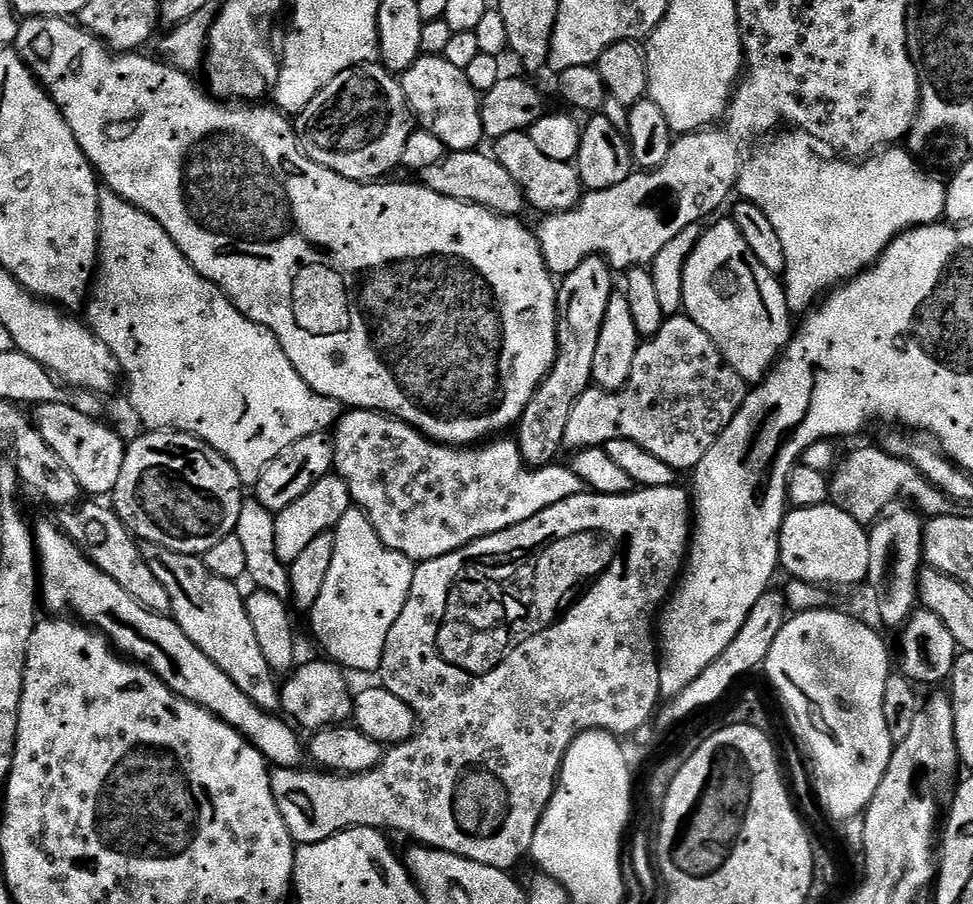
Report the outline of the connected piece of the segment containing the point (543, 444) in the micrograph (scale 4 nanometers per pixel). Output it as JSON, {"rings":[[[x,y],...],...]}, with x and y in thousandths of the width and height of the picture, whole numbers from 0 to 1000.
{"rings":[[[607,283],[594,294],[585,305],[575,311],[571,324],[571,398],[567,402],[567,410],[553,427],[549,440],[541,449],[534,468],[528,478],[528,486],[534,501],[544,518],[559,518],[562,513],[572,512],[576,496],[581,494],[582,467],[586,463],[586,454],[590,454],[590,445],[598,440],[598,436],[608,425],[610,409],[610,386],[615,383],[615,369],[619,369],[619,356],[623,352],[623,341],[627,338],[627,330],[631,326],[629,319],[631,298],[620,283]]]}

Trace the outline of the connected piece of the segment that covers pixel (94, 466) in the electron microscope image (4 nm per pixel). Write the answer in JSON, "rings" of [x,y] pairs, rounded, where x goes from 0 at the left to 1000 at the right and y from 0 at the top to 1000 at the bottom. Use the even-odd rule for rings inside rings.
{"rings":[[[73,445],[36,448],[35,468],[39,480],[47,485],[47,493],[68,511],[68,520],[80,529],[80,538],[95,551],[107,551],[121,538],[125,524],[125,511],[129,499],[126,487],[115,473],[106,469],[106,463],[84,458]],[[107,549],[107,550],[103,550]]]}

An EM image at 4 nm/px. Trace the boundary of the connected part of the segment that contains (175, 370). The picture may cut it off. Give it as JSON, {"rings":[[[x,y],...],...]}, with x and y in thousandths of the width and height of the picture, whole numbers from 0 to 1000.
{"rings":[[[107,210],[103,213],[101,304],[98,306],[97,317],[88,333],[89,345],[90,362],[115,388],[115,395],[119,397],[126,419],[127,416],[132,419],[132,447],[140,455],[141,462],[149,469],[147,472],[152,476],[190,478],[201,482],[220,498],[224,498],[224,502],[228,502],[238,512],[240,520],[245,520],[248,537],[261,538],[265,533],[265,529],[269,529],[269,519],[277,511],[282,511],[282,507],[286,507],[286,502],[290,502],[290,498],[298,498],[298,493],[302,493],[302,489],[310,489],[310,485],[319,485],[319,480],[336,479],[338,476],[344,475],[349,465],[351,448],[346,442],[340,442],[327,436],[314,424],[310,414],[306,414],[306,409],[302,409],[298,396],[294,396],[294,387],[290,387],[286,374],[282,374],[282,369],[277,365],[273,365],[273,361],[262,358],[260,354],[253,352],[234,333],[234,326],[228,320],[220,316],[212,308],[208,308],[208,303],[203,303],[203,299],[199,299],[197,291],[189,284],[187,277],[183,277],[179,263],[175,263],[175,259],[171,259],[171,254],[166,254],[166,250],[157,239],[150,237],[142,228],[129,223],[120,212],[114,210]]]}

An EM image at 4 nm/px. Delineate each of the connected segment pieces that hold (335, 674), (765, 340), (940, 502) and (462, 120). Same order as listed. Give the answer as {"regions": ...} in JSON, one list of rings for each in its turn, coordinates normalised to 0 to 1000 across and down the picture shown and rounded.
{"regions":[[[[336,728],[328,729],[321,730],[318,735],[309,733],[293,751],[297,751],[293,757],[291,753],[288,761],[288,783],[296,787],[295,791],[309,806],[312,804],[317,805],[316,808],[328,808],[349,803],[361,798],[364,792],[364,765],[363,762],[358,762],[357,750],[359,751],[359,749],[356,747],[355,740]]],[[[751,241],[739,243],[735,244],[737,248],[733,252],[728,250],[723,253],[723,261],[704,292],[702,344],[713,356],[717,356],[726,369],[730,369],[730,378],[738,383],[744,399],[765,419],[766,425],[776,427],[797,407],[802,393],[810,384],[810,377],[816,371],[816,354],[811,346],[806,316],[800,305],[783,294]]],[[[908,494],[880,496],[859,518],[859,523],[853,527],[853,553],[878,577],[895,582],[910,570],[911,563],[926,549],[934,553],[936,561],[947,572],[976,571],[980,566],[980,554],[974,550],[964,538],[960,538],[943,521],[933,509],[925,509],[922,504],[915,503]]],[[[454,60],[440,61],[433,61],[425,73],[410,85],[411,97],[415,101],[427,136],[442,148],[447,148],[460,168],[488,168],[499,155],[493,125],[494,103],[483,95],[478,76],[466,73]]]]}

